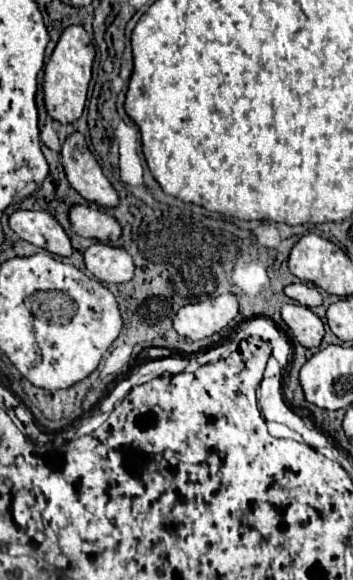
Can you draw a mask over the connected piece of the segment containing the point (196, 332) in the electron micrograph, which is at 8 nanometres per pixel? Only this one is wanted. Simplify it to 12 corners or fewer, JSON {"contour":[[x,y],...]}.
{"contour":[[234,294],[182,306],[174,330],[190,340],[220,332],[238,314]]}

